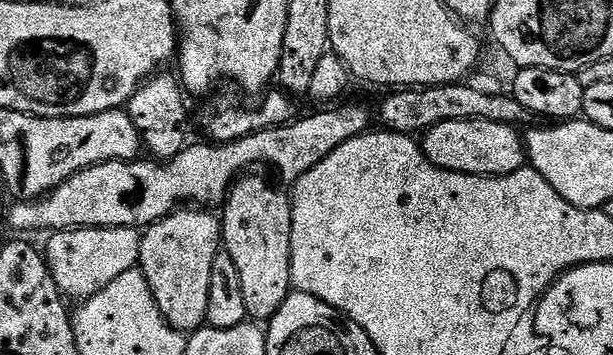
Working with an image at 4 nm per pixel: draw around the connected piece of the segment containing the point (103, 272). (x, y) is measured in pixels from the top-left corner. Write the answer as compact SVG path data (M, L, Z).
M78 227L75 231L55 231L49 238L44 246L46 263L59 291L71 300L91 299L104 285L112 285L120 273L138 267L142 236L132 227Z

